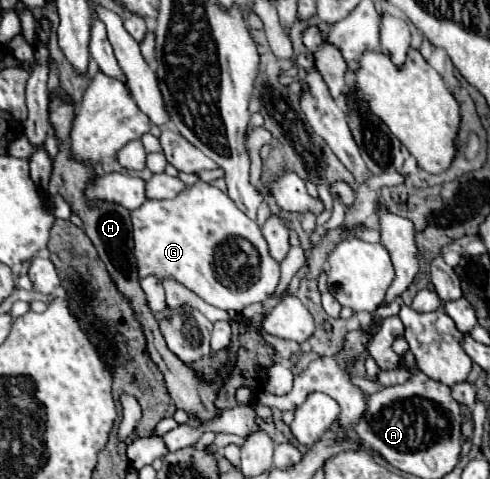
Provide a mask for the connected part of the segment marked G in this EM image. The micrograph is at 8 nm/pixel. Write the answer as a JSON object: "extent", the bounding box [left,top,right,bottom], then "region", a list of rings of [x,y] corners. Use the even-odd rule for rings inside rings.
{"extent":[131,181,279,309],"region":[[[197,181],[193,185],[185,185],[185,189],[173,199],[145,201],[139,209],[131,211],[131,221],[139,277],[147,277],[151,273],[157,277],[173,277],[197,293],[205,303],[219,309],[245,309],[251,303],[263,301],[275,291],[279,281],[279,263],[269,257],[261,229],[255,221],[245,217],[245,213],[241,213],[233,201],[229,201],[229,195],[219,191],[215,185]],[[253,273],[259,273],[257,277],[263,283],[253,285]]]}

